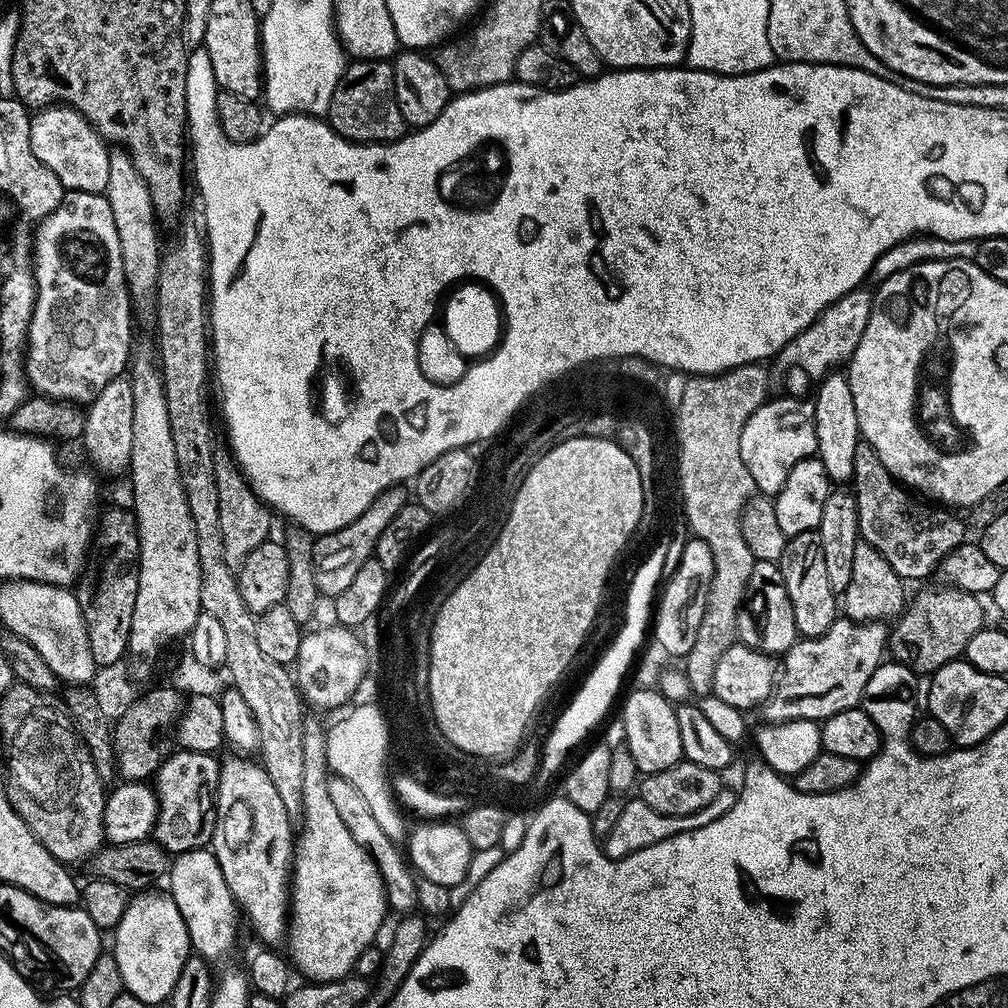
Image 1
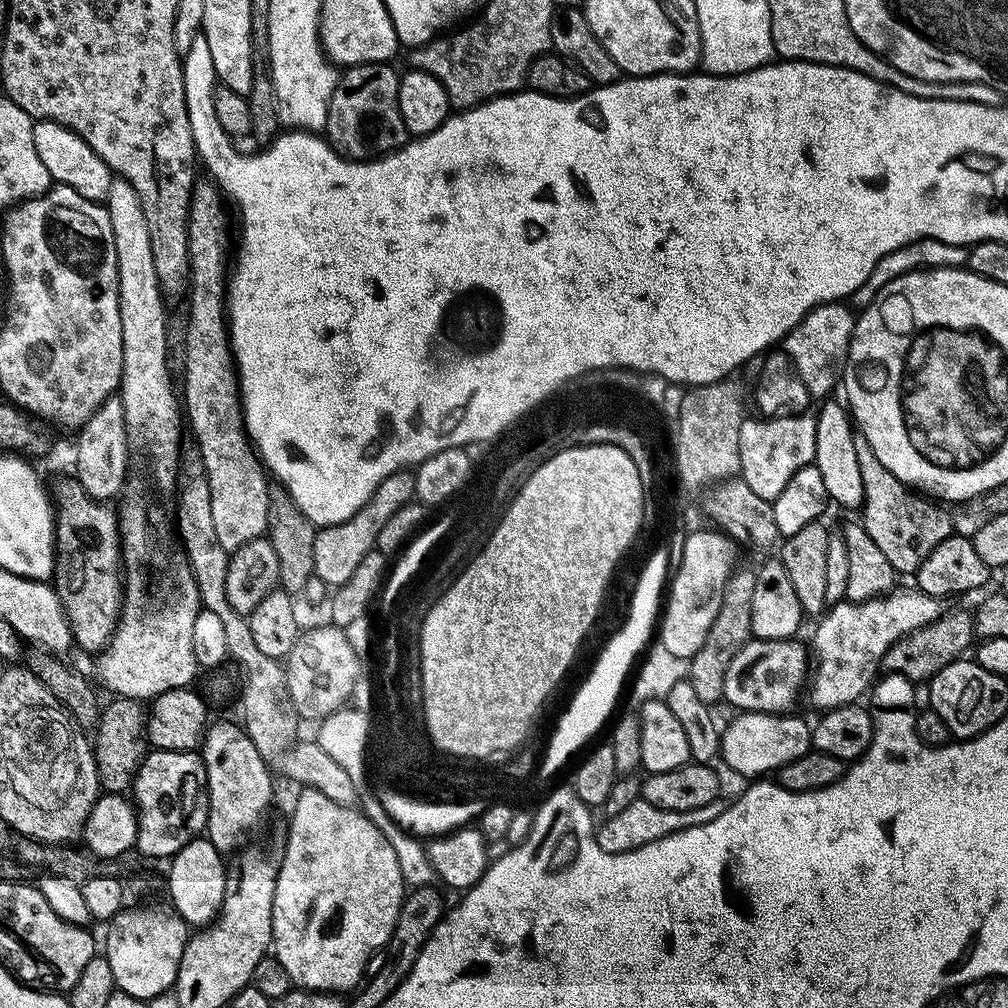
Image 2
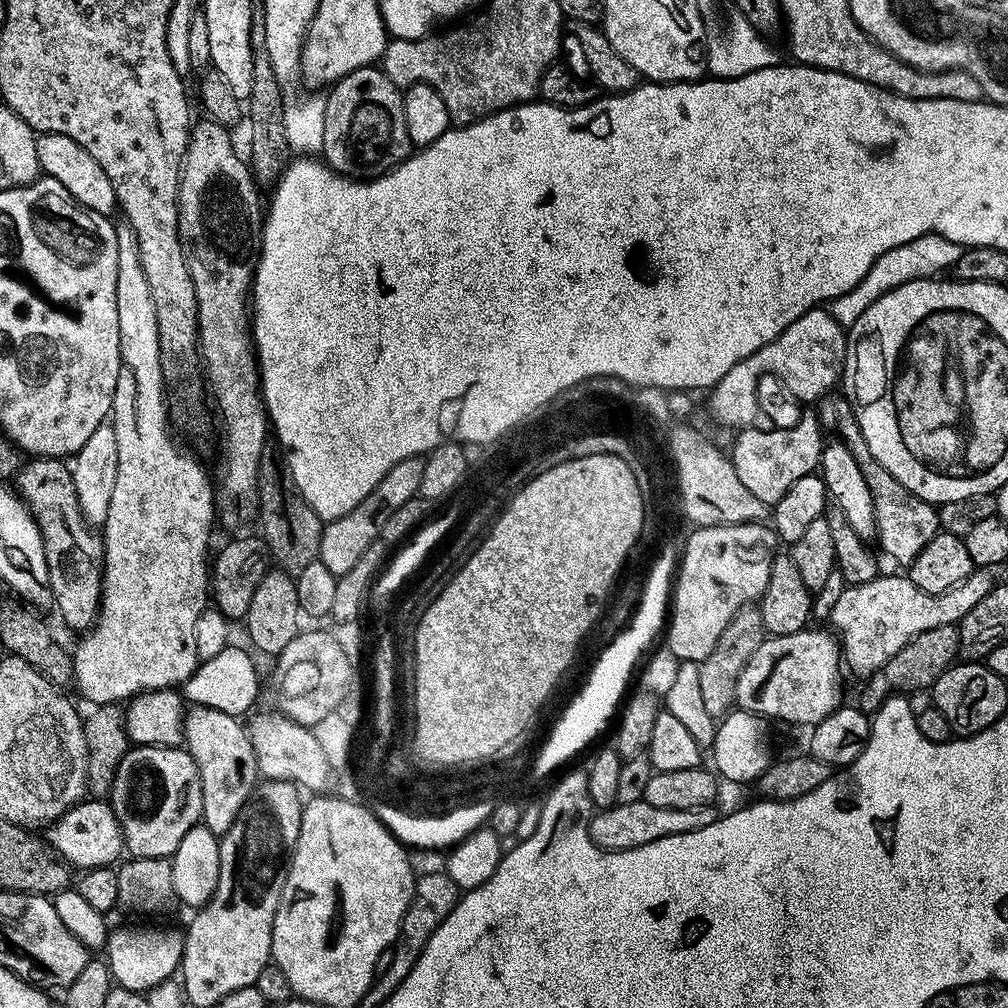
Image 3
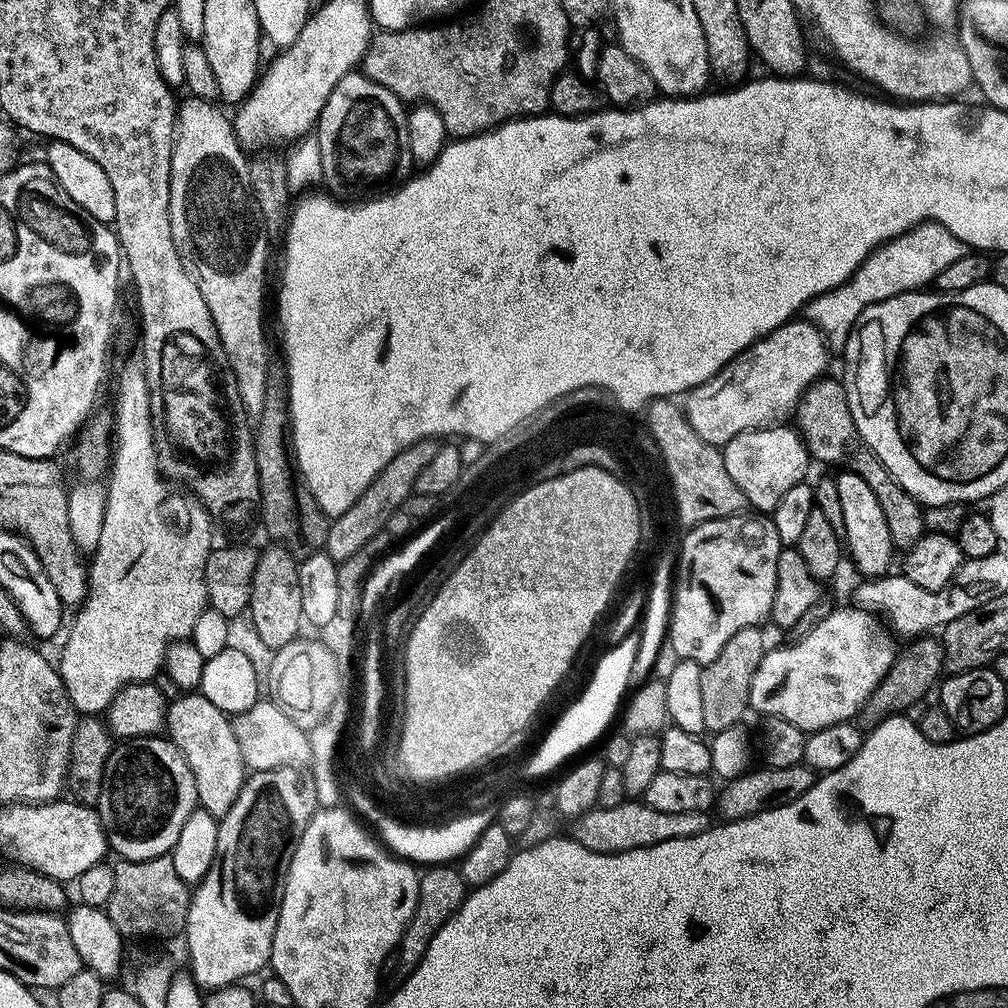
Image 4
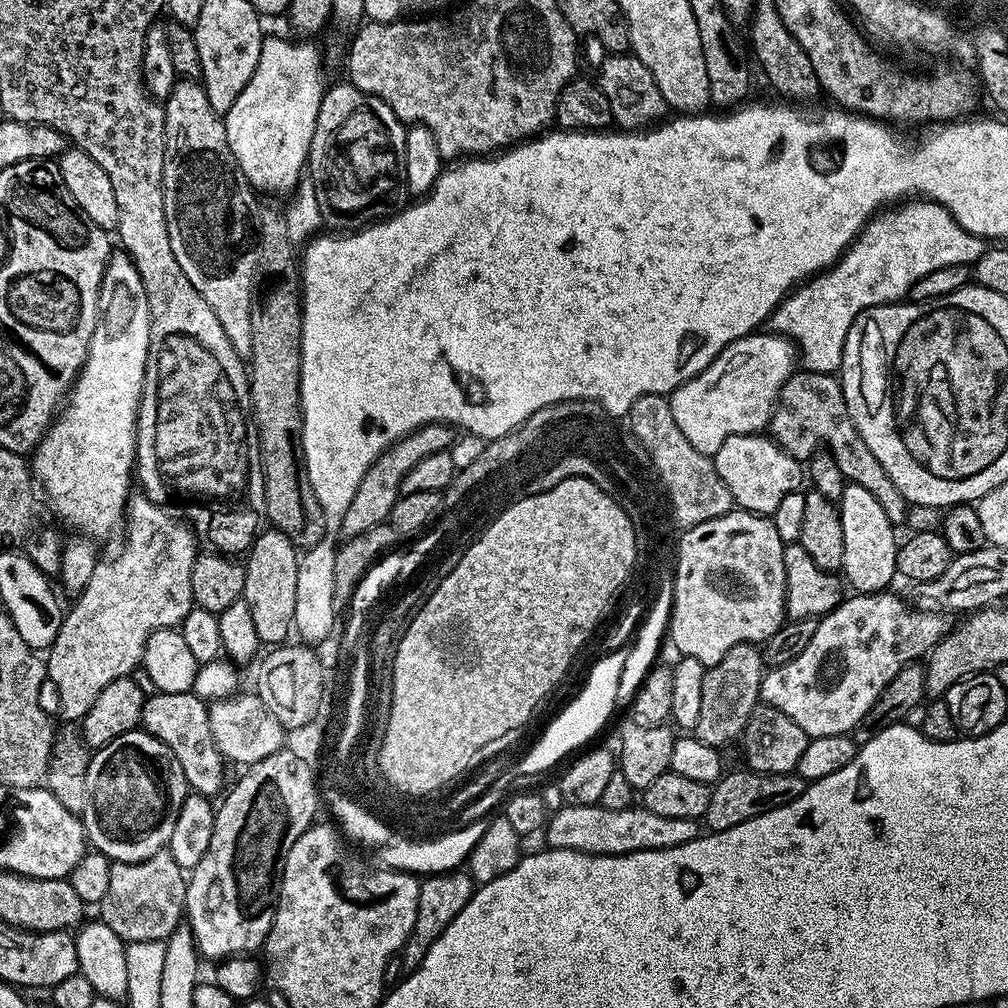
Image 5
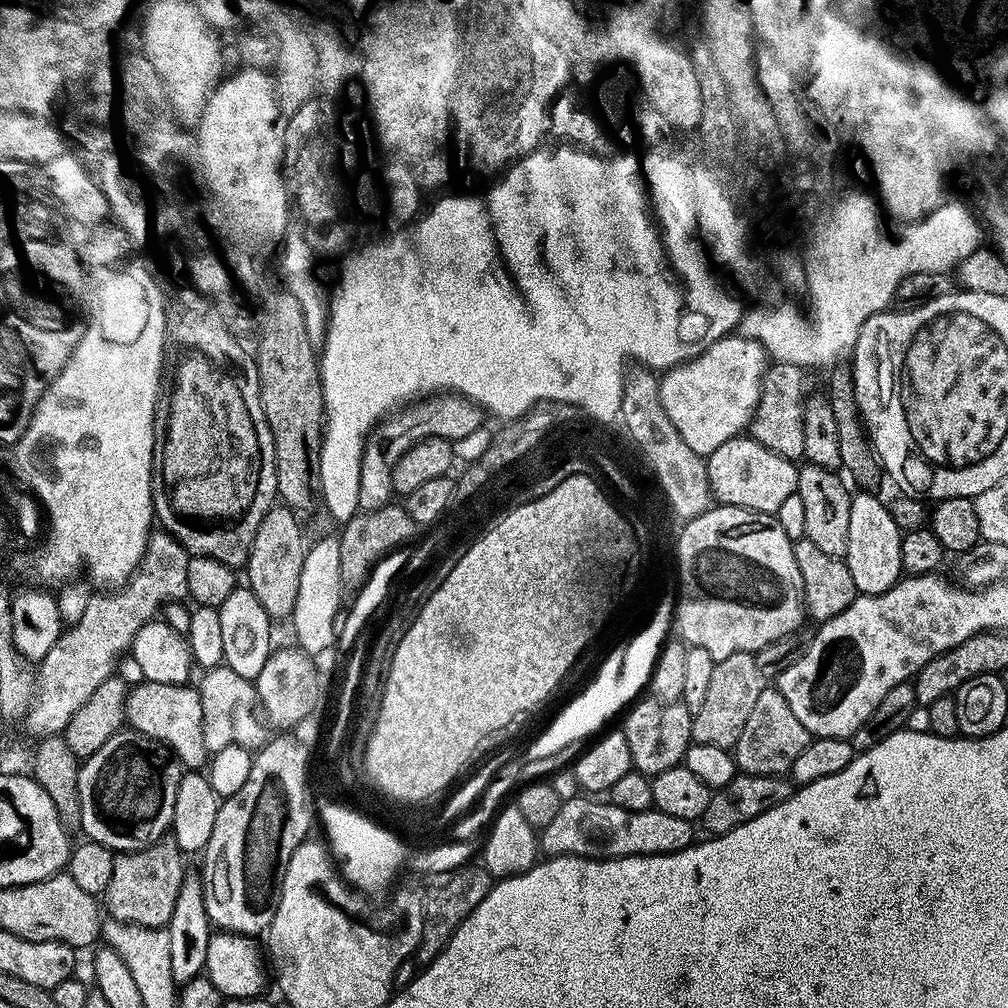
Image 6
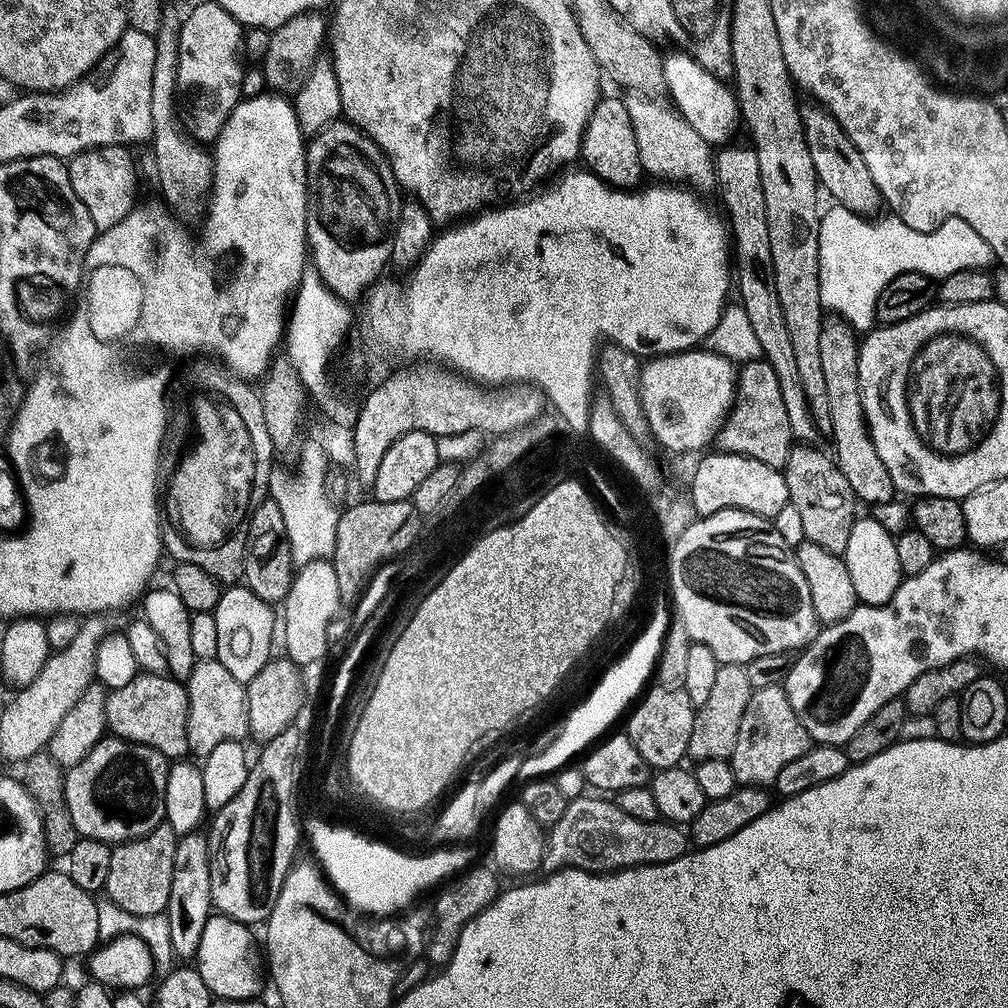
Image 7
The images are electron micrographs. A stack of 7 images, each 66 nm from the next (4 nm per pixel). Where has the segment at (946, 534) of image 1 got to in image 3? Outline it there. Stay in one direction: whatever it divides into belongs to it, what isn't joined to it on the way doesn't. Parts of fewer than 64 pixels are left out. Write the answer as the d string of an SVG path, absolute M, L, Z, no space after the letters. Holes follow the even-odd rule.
M828 394L819 401L818 420L825 429L836 428L839 439L854 454L854 462L862 470L862 478L866 478L866 486L870 486L870 498L874 498L874 522L876 523L875 541L880 542L879 551L897 560L901 566L907 566L918 558L918 553L941 531L937 505L918 498L894 474L890 474L870 454L870 446L866 443L865 436L858 426L858 418L854 418L854 410L850 406L848 397L843 394Z

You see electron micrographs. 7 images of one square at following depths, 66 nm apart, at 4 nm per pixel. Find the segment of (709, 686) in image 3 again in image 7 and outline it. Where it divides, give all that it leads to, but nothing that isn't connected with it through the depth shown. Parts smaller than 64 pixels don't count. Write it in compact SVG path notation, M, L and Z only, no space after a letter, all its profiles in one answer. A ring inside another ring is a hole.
M720 664L717 667L714 687L706 702L698 705L694 730L690 730L688 756L694 758L693 761L728 760L731 757L734 742L738 742L738 726L742 726L742 714L746 714L746 705L750 703L753 691L743 664Z

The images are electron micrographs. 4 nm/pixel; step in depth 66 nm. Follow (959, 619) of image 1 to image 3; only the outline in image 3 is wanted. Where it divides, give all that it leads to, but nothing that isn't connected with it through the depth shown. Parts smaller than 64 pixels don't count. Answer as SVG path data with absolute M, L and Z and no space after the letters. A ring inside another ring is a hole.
M947 624L938 626L934 630L926 630L918 634L902 650L894 654L871 676L863 681L864 689L860 692L858 707L862 711L875 714L888 701L889 696L897 694L913 694L931 689L932 683L951 668L960 651L960 630L957 625Z

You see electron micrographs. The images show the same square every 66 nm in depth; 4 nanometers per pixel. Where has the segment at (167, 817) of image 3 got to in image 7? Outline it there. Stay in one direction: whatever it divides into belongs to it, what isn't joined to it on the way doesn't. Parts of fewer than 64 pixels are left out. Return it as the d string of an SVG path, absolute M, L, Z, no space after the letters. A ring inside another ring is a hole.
M119 737L99 740L82 762L67 769L64 797L77 835L115 846L145 836L165 821L166 777L170 760L153 747ZM120 832L120 836L112 836Z

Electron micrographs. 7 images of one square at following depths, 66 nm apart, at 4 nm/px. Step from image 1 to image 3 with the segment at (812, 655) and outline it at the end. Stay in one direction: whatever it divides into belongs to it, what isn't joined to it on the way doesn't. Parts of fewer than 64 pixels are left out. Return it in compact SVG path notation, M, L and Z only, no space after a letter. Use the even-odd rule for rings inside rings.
M878 574L870 582L850 584L842 590L830 624L838 637L846 668L848 664L850 671L857 672L860 678L867 678L918 634L947 624L959 625L962 617L964 608L960 608L960 596L926 594L926 590L918 590L907 575Z

